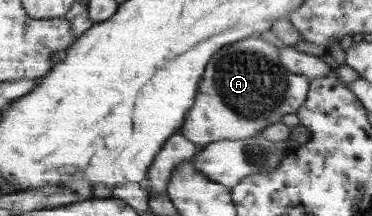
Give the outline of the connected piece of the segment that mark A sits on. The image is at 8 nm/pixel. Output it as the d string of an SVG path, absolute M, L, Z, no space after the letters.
M251 37L224 47L210 59L207 75L203 77L199 99L189 114L181 129L185 137L191 139L195 145L205 149L210 144L224 140L242 140L253 137L271 125L283 122L283 118L290 114L297 114L308 101L311 81L305 76L295 75L285 69L280 50L266 40Z

